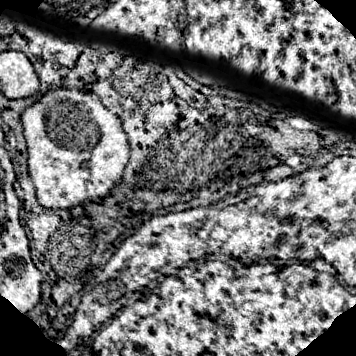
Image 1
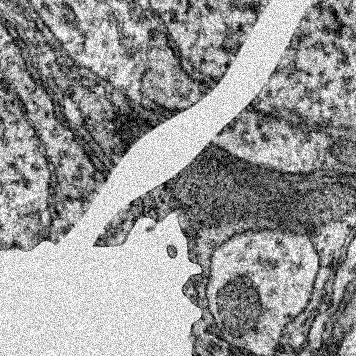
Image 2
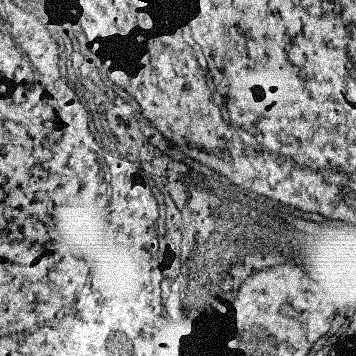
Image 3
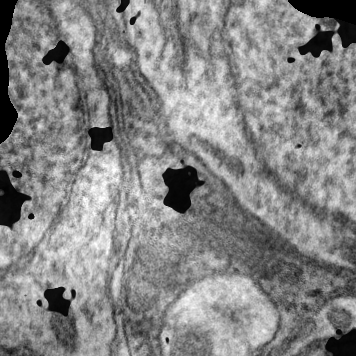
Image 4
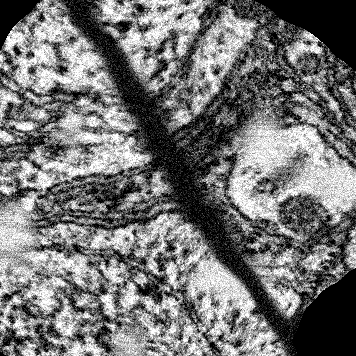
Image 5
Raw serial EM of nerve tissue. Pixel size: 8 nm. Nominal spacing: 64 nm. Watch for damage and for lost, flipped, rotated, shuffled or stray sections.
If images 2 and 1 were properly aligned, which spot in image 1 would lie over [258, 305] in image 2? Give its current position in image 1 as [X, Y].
[54, 140]

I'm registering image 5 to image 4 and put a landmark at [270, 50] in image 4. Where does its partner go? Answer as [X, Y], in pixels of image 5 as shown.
[73, 49]

